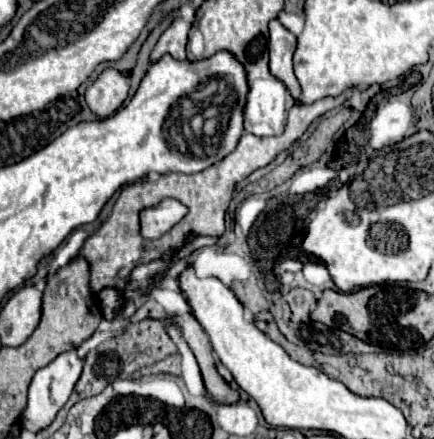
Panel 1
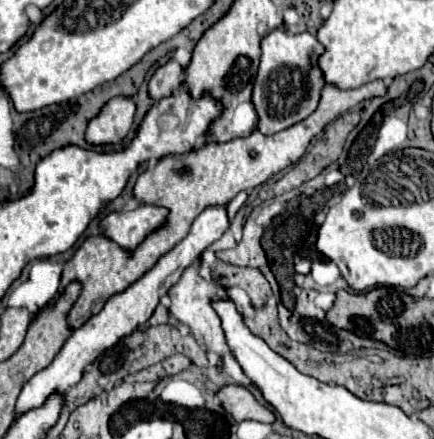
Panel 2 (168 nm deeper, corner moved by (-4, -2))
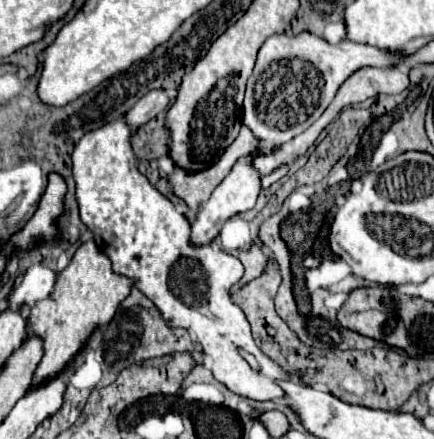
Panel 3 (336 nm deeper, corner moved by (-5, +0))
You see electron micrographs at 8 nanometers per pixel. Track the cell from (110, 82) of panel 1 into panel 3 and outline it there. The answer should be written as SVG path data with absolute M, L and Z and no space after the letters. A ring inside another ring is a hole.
M119 118L113 124L105 124L103 128L85 134L73 150L73 178L75 178L81 222L93 232L99 250L103 250L103 254L107 254L107 258L111 260L113 272L131 278L133 286L139 288L149 300L153 300L163 320L171 328L189 330L201 344L203 352L213 358L213 376L235 394L247 396L257 402L267 402L285 396L281 382L297 380L301 384L307 384L299 374L291 374L283 370L279 364L275 364L269 356L265 356L255 346L249 322L243 310L233 304L229 294L229 288L235 282L239 282L243 276L241 260L223 252L213 242L203 246L195 246L191 242L191 226L187 218L175 208L175 204L167 196L163 196L155 186L151 186L151 182L137 170L137 158L131 150L129 140L131 140L131 130L125 124L125 120ZM239 350L253 354L259 364L259 370L253 370Z

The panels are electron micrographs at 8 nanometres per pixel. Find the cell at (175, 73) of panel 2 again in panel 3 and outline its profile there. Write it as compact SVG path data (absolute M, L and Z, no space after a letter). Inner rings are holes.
M153 90L149 94L145 94L127 114L125 114L125 122L131 128L131 136L137 132L137 128L145 126L151 118L155 118L159 112L163 112L169 104L169 98L165 94L165 90Z

